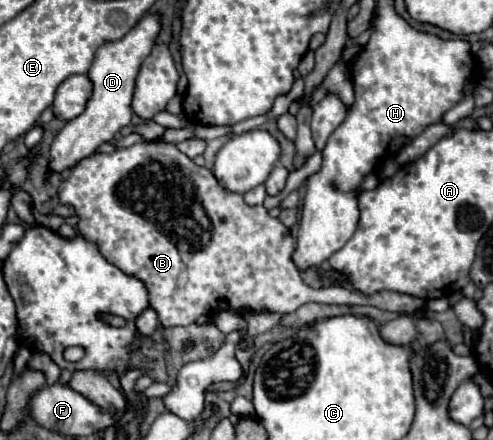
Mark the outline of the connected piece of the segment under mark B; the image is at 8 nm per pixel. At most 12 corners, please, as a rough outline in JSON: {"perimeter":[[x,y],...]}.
{"perimeter":[[174,145],[82,159],[78,231],[142,279],[162,327],[308,301],[296,239]]}

